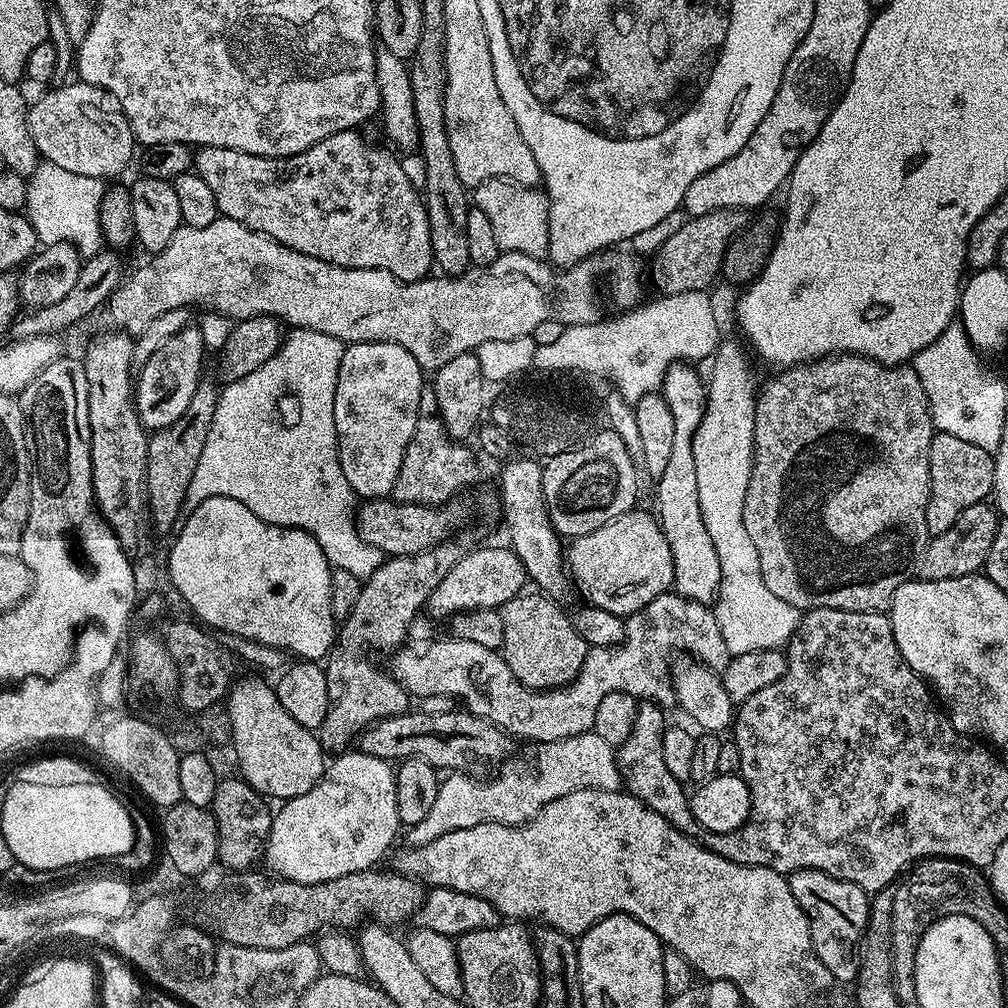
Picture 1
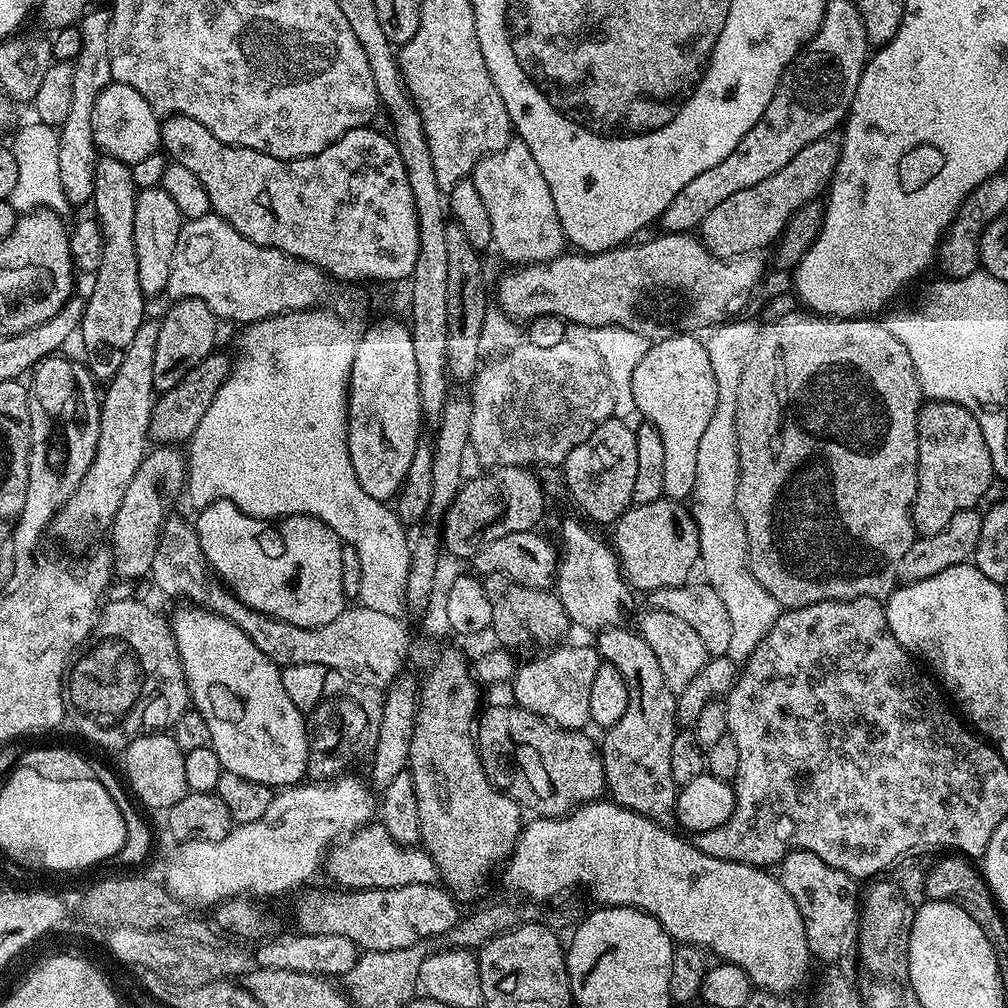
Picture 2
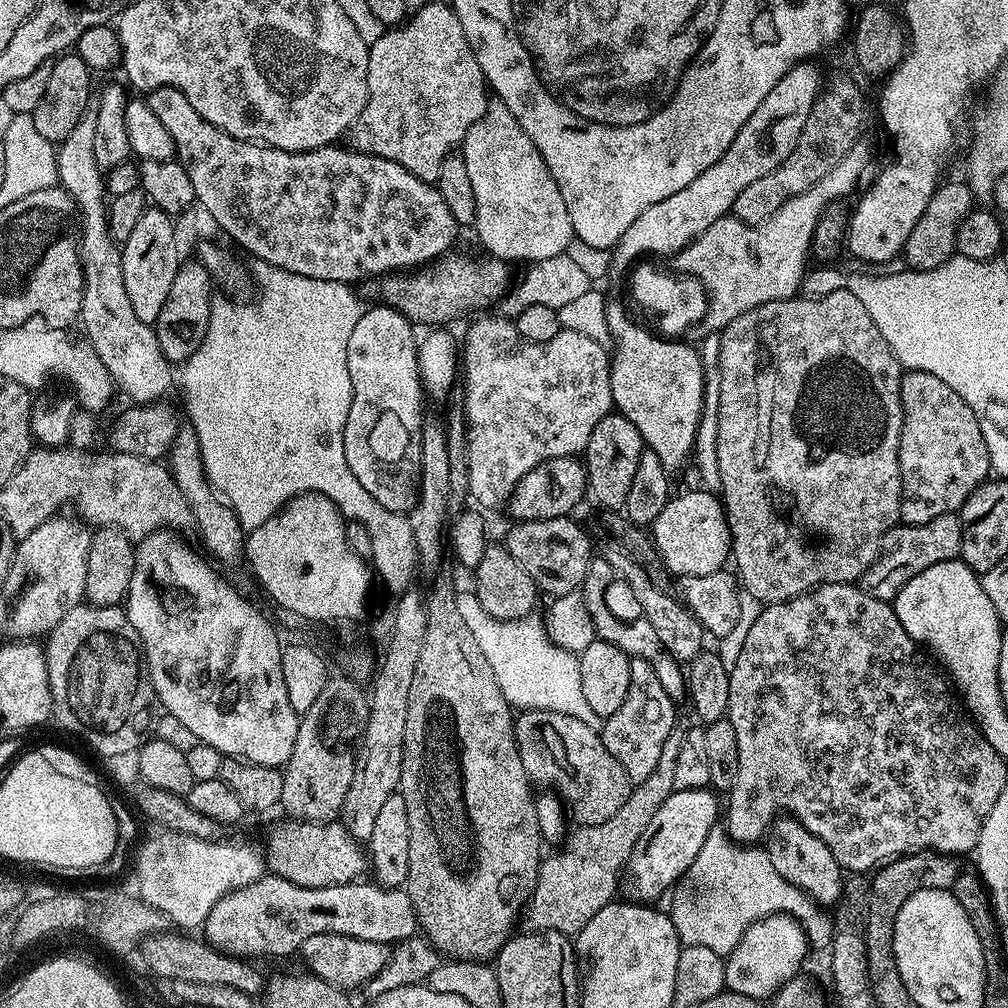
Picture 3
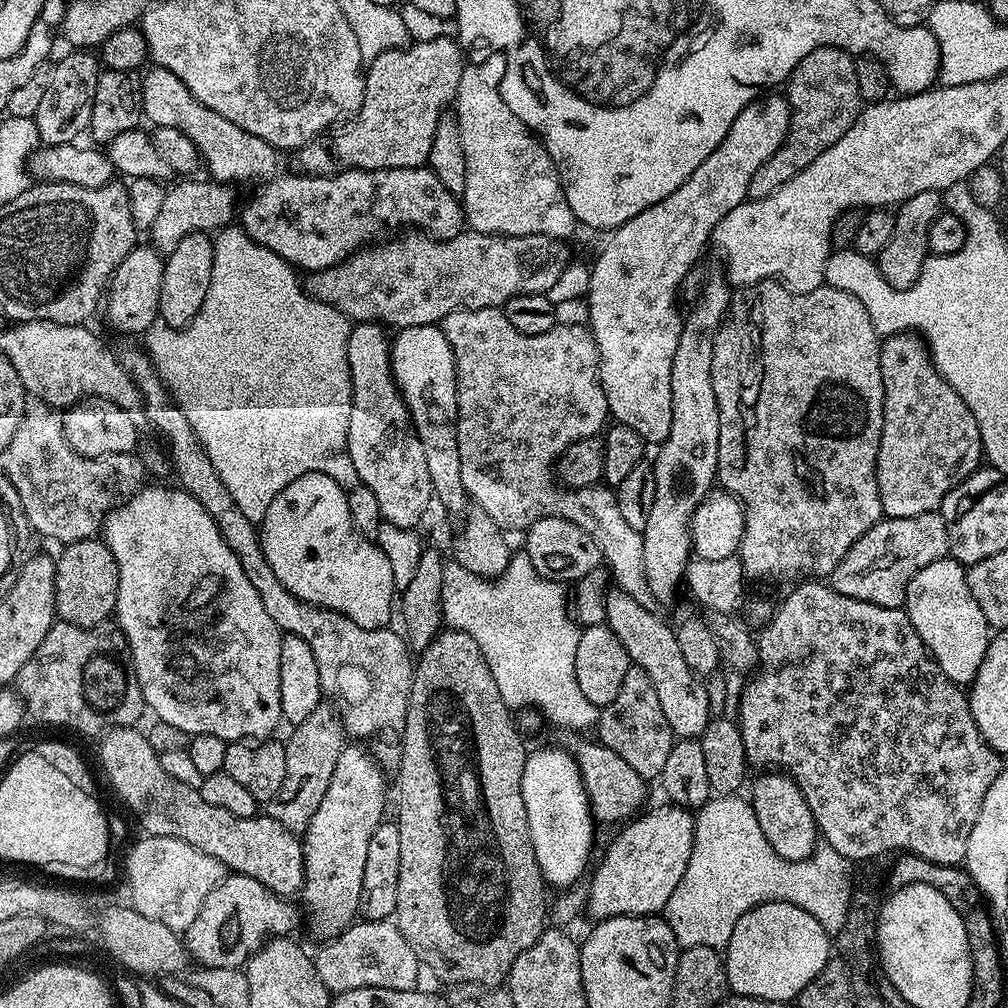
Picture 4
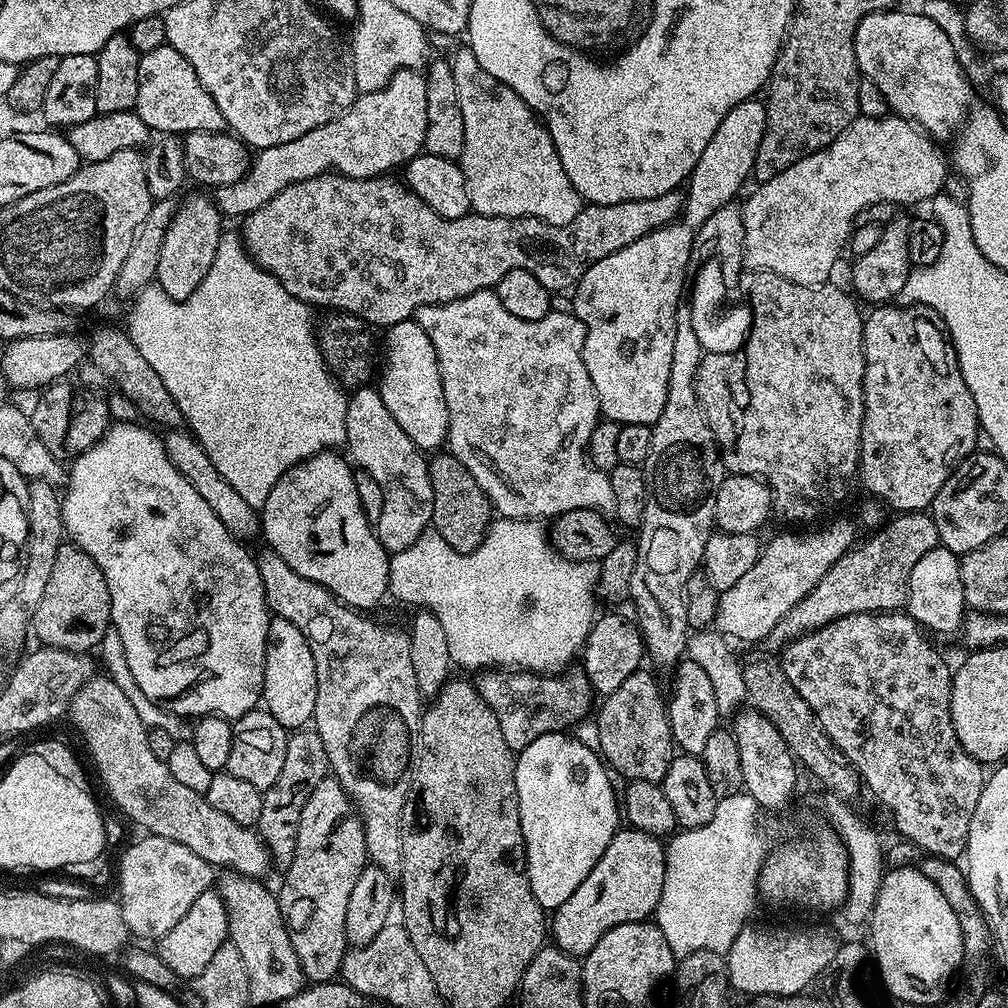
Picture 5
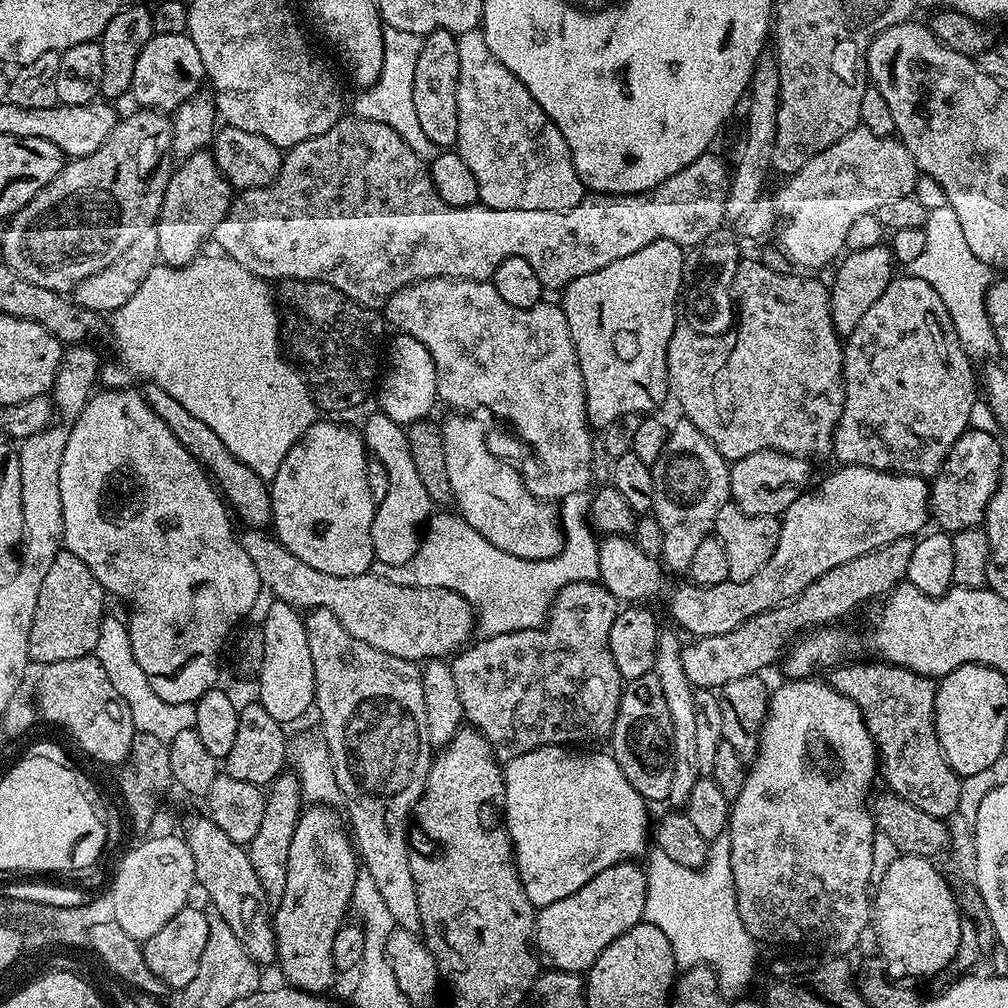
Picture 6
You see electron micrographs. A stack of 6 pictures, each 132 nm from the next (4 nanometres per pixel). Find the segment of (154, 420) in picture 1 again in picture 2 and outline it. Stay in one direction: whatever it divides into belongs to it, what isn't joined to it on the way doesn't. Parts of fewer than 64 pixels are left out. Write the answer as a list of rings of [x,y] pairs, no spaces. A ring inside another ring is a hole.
[[[186,296],[171,306],[173,308],[160,320],[158,346],[154,346],[154,386],[157,393],[174,390],[188,370],[202,362],[202,358],[206,358],[217,347],[218,317],[210,310],[210,306],[206,306],[206,302]]]

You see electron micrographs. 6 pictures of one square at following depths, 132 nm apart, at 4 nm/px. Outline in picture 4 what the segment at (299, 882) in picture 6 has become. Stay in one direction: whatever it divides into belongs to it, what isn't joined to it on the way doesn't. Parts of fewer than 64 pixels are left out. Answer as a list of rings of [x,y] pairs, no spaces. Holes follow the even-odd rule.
[[[345,743],[342,754],[338,754],[338,762],[334,765],[330,786],[326,786],[326,795],[323,796],[318,810],[314,810],[310,826],[302,834],[304,884],[299,890],[298,900],[306,913],[306,928],[308,924],[309,930],[320,942],[332,940],[343,934],[357,919],[362,898],[362,874],[366,871],[366,853],[370,846],[370,838],[385,819],[384,776],[385,769],[380,767],[380,763],[363,743]]]

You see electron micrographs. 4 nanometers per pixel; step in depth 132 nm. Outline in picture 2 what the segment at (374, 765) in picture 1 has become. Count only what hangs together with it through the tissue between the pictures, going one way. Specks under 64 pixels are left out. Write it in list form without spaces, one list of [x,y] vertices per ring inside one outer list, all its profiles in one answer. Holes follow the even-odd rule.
[[[345,774],[327,782],[301,782],[277,791],[270,806],[266,806],[266,814],[262,814],[262,818],[236,824],[232,832],[218,842],[183,841],[177,847],[180,849],[173,854],[164,876],[162,875],[164,887],[185,906],[215,906],[226,900],[233,900],[236,896],[249,894],[256,898],[265,898],[264,896],[280,896],[283,892],[295,893],[304,886],[299,884],[306,883],[316,871],[321,871],[330,849],[337,841],[357,832],[365,824],[373,823],[377,815],[378,800],[373,789],[352,775]]]

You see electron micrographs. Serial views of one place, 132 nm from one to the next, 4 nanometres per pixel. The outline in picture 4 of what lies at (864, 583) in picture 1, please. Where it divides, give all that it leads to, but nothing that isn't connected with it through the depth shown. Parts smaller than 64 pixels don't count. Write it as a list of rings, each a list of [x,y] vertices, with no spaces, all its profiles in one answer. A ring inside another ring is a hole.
[[[773,278],[747,285],[744,292],[735,297],[735,307],[748,308],[748,324],[742,317],[733,315],[721,327],[714,340],[714,398],[718,402],[718,466],[716,479],[723,491],[737,496],[744,508],[744,529],[740,543],[739,558],[744,567],[744,575],[752,580],[792,580],[804,582],[809,578],[828,578],[832,571],[846,558],[850,546],[866,534],[882,519],[882,502],[878,494],[876,463],[878,446],[882,442],[882,422],[884,421],[884,387],[882,386],[882,366],[880,365],[881,337],[876,335],[874,322],[866,314],[866,306],[846,294],[846,290],[821,286],[809,292],[793,292],[791,288]]]

